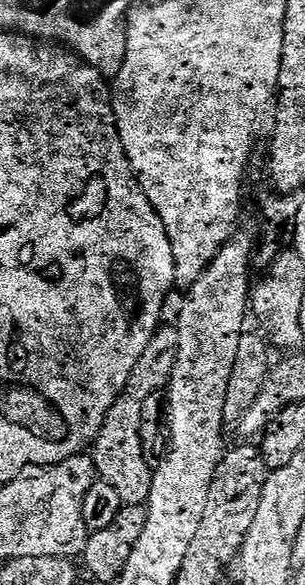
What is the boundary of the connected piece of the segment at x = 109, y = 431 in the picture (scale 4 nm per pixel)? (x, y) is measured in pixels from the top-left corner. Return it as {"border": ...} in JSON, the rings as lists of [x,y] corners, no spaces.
{"border":[[[135,394],[117,395],[112,409],[104,424],[100,427],[100,435],[94,441],[95,455],[100,455],[99,463],[109,468],[116,475],[115,483],[125,505],[143,505],[152,489],[153,469],[148,468],[148,460],[144,457],[144,440],[140,437],[140,427],[144,424],[144,408],[141,397]]]}

